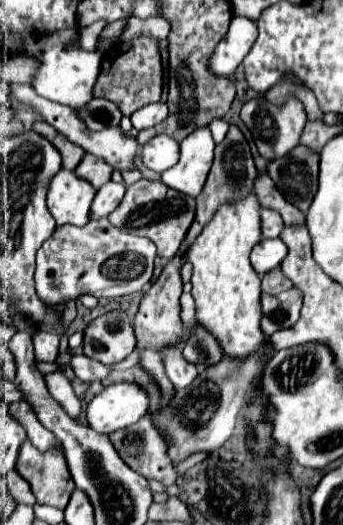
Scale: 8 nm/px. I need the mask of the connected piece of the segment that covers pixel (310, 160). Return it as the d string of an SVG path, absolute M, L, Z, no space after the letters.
M297 144L287 156L271 160L267 164L267 174L287 202L297 206L301 212L307 212L317 192L319 154Z

